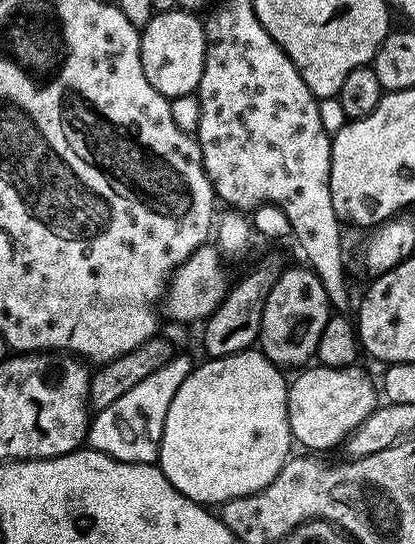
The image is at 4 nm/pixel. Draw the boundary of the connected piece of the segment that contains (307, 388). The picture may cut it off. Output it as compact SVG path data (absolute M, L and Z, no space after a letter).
M309 365L304 368L289 383L289 434L294 440L297 439L305 447L310 447L310 452L325 453L328 447L337 448L344 444L349 434L379 406L379 387L360 371L360 366L351 367L322 367Z

